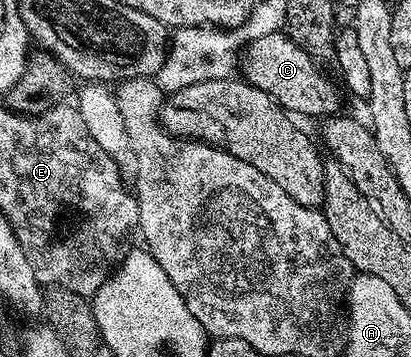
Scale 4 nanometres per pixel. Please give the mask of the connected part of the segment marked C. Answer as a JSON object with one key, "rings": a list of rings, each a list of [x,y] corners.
{"rings":[[[286,31],[265,34],[250,41],[244,48],[247,49],[243,52],[242,79],[248,84],[257,86],[257,90],[268,92],[281,105],[284,112],[288,114],[300,112],[303,116],[326,118],[336,115],[342,109],[339,107],[343,104],[344,93],[340,85],[327,80],[326,74],[319,69],[320,61],[293,42]]]}

